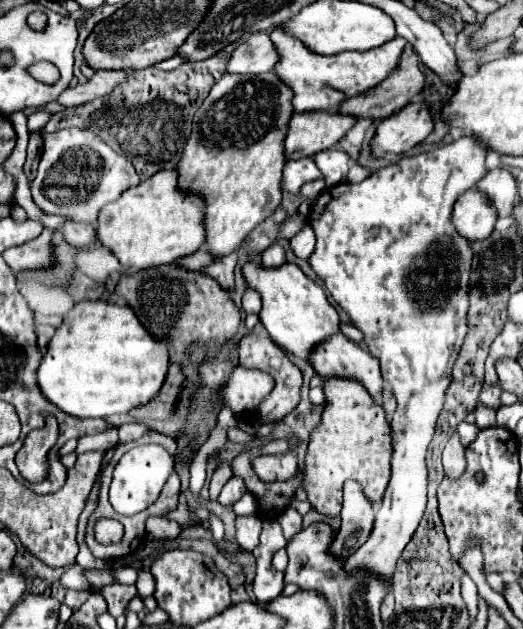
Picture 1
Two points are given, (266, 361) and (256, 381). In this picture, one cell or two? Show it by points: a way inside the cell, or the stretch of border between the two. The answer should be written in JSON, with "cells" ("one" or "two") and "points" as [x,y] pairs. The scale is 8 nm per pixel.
{"cells":"two","points":[[242,366],[247,369],[258,369],[266,372],[266,374],[269,374],[274,379],[274,388],[262,400]]}

